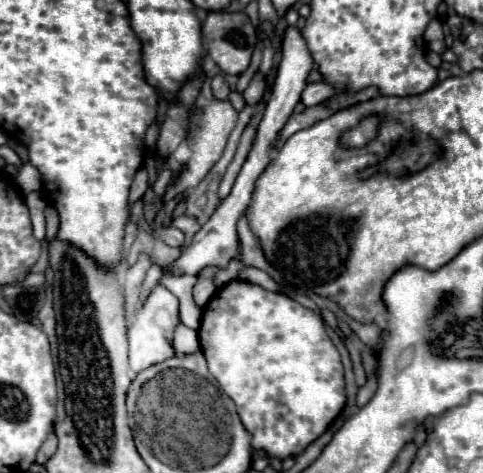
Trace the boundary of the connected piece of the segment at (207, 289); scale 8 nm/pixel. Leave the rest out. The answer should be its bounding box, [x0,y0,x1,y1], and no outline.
[194,267,220,307]

